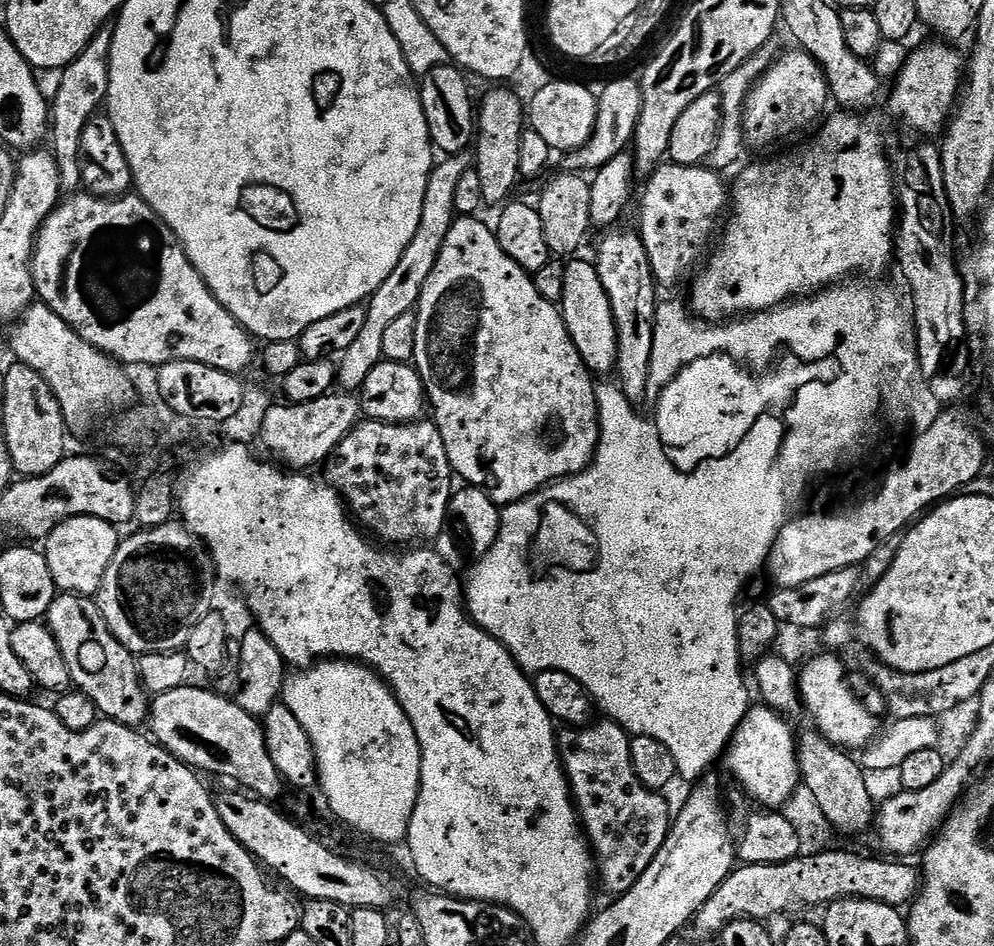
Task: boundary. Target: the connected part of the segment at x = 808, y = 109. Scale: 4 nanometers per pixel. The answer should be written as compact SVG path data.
M791 51L785 56L777 55L748 93L748 101L744 104L743 126L749 149L768 148L787 136L796 136L806 131L811 124L819 125L829 111L830 93L824 69L809 52Z

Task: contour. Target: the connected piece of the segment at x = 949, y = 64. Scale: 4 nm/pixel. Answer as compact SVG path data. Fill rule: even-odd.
M947 43L928 44L925 48L909 51L907 60L901 67L901 70L895 76L892 85L892 112L900 120L905 120L916 132L936 132L947 125L957 103L958 97L962 91L962 81L966 76L966 60L962 55L955 52L955 47Z

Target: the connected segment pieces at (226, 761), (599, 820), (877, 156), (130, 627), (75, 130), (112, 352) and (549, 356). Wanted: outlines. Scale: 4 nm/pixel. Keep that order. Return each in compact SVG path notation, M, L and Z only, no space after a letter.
M185 686L157 692L151 697L146 721L147 727L152 727L151 739L161 744L166 751L174 754L174 758L178 758L197 773L209 772L212 776L225 776L226 779L236 783L233 785L247 790L251 795L269 802L276 802L276 799L283 794L284 788L286 789L286 781L271 761L267 740L264 737L265 729L261 721L246 710L242 710L242 706L236 704L231 695L219 696L208 688L192 687Z
M600 718L589 722L584 727L565 727L558 736L560 763L568 777L574 803L582 821L582 827L590 841L595 863L598 865L598 880L605 884L612 894L623 894L630 891L634 882L646 874L650 862L658 850L668 841L670 812L668 804L659 791L648 788L636 777L630 758L630 736L615 720Z
M852 110L837 113L819 125L820 133L809 144L797 152L750 165L736 185L731 185L728 225L726 220L714 251L695 273L696 281L695 276L691 281L690 308L699 319L727 322L745 314L767 312L847 281L855 272L880 272L893 263L898 197L889 157L884 157L884 140L860 117L863 115Z
M169 522L133 533L133 536L125 535L121 539L110 566L106 566L100 590L94 597L100 608L100 616L110 634L114 634L114 638L134 654L181 651L188 643L190 630L194 630L201 618L212 611L211 595L218 583L212 557L207 548L180 522Z
M101 30L90 38L86 50L74 58L59 73L60 85L56 88L56 97L50 100L50 151L56 159L60 175L60 190L64 194L72 194L81 187L80 151L82 150L82 130L86 130L86 122L101 111L108 99L110 90L110 46L111 31Z
M139 194L115 198L80 195L69 195L57 204L40 228L34 257L39 299L50 301L58 318L65 320L87 344L121 365L159 366L175 360L197 360L218 370L244 374L256 352L253 337L214 298L166 222L150 210Z
M460 216L453 220L450 234L446 234L446 242L442 242L442 250L438 254L438 262L434 262L434 270L430 270L430 278L426 278L426 286L422 286L420 302L414 309L418 334L414 338L414 367L424 383L427 403L434 417L436 428L442 434L442 442L446 446L446 454L450 458L450 466L457 477L460 476L465 485L481 488L498 506L507 506L533 496L535 492L548 487L549 484L564 480L587 468L594 458L596 447L600 441L600 419L596 409L597 385L592 384L593 373L583 362L582 354L571 340L570 332L563 321L561 309L551 304L542 294L538 294L538 286L533 277L498 242L495 231L488 228L476 216Z

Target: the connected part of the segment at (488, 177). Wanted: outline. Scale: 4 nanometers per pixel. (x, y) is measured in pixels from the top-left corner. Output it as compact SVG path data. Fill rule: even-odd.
M496 86L493 92L484 96L484 101L478 104L478 119L476 121L476 134L474 137L474 171L482 181L482 198L485 205L500 206L509 199L508 196L516 188L516 183L521 183L520 175L520 147L526 131L526 104L511 87Z

